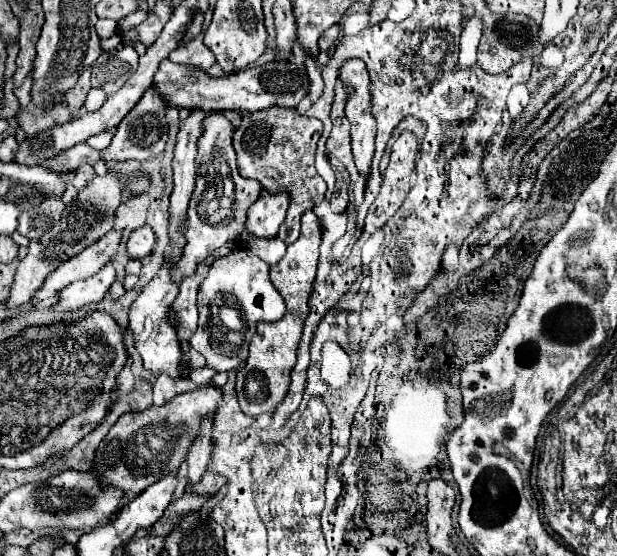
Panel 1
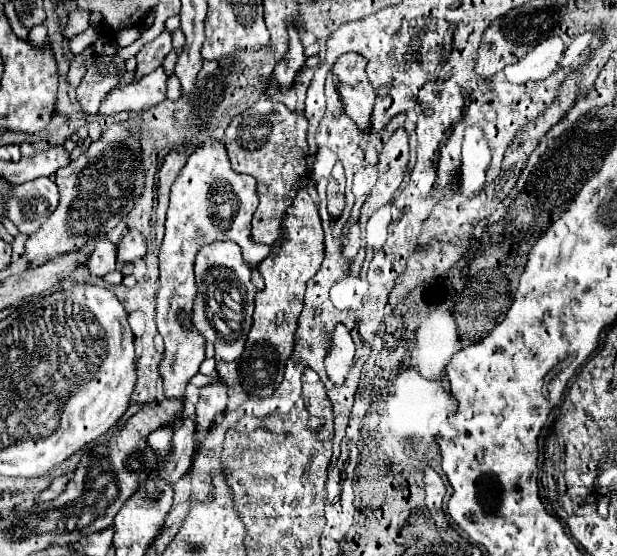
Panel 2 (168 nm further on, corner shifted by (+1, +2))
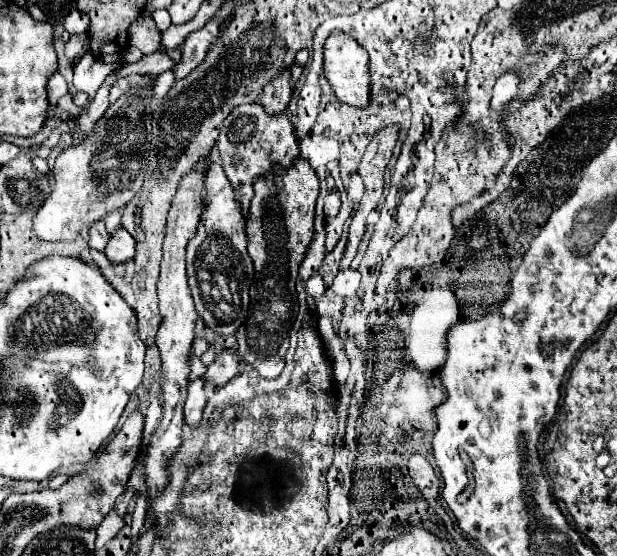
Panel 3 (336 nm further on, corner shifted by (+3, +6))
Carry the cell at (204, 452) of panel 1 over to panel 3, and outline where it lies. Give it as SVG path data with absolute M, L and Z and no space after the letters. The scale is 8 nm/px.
M224 348L216 354L216 360L208 366L208 370L204 374L204 380L212 382L214 386L222 386L224 382L228 382L230 378L234 378L238 374L240 364L242 362L240 362L236 350Z

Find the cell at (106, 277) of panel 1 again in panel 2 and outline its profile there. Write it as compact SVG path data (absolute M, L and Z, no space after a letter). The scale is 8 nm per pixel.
M108 240L96 242L96 248L88 260L90 274L104 278L108 272L112 272L116 266L116 246Z

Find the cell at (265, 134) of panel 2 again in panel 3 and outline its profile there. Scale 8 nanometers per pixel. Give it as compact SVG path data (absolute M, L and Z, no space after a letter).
M244 104L232 110L232 114L228 114L228 118L220 124L216 146L220 150L222 168L244 206L244 214L248 214L248 202L252 200L254 178L264 174L272 164L292 166L292 160L300 154L294 126L290 124L288 116L284 112L278 116L270 116L260 104Z

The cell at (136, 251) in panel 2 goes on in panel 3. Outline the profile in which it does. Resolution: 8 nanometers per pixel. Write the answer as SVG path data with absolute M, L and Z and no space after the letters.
M118 228L118 230L110 236L104 254L108 256L108 260L110 260L112 264L128 262L128 260L134 258L134 252L136 252L134 246L136 246L136 244L134 244L134 238L128 234L128 230Z

